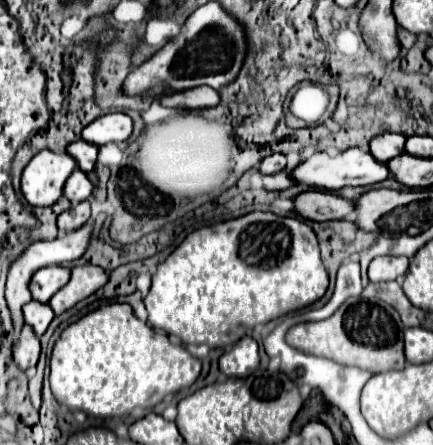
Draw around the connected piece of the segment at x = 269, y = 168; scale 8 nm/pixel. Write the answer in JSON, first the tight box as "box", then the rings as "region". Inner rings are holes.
{"box":[260,154,286,174],"region":[[[272,154],[272,156],[266,156],[262,162],[260,162],[260,172],[262,174],[276,174],[280,170],[286,168],[286,156],[284,154]]]}

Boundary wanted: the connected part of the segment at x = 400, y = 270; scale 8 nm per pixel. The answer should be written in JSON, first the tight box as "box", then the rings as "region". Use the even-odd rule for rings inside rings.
{"box":[368,256,408,282],"region":[[[380,256],[370,262],[368,278],[370,282],[400,280],[408,270],[408,258],[404,256]]]}

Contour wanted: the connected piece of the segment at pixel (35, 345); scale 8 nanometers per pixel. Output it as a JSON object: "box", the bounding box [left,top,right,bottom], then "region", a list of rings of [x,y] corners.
{"box":[14,324,40,370],"region":[[[26,324],[20,334],[20,344],[14,346],[14,360],[22,370],[26,370],[30,366],[36,366],[38,356],[40,356],[40,340],[32,332],[32,326]]]}

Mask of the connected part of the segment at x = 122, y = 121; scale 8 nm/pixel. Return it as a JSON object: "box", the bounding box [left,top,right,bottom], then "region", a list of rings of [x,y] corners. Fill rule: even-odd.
{"box":[82,112,132,146],"region":[[[110,112],[90,122],[82,130],[82,140],[102,146],[108,142],[124,142],[132,134],[132,118],[122,112]]]}

